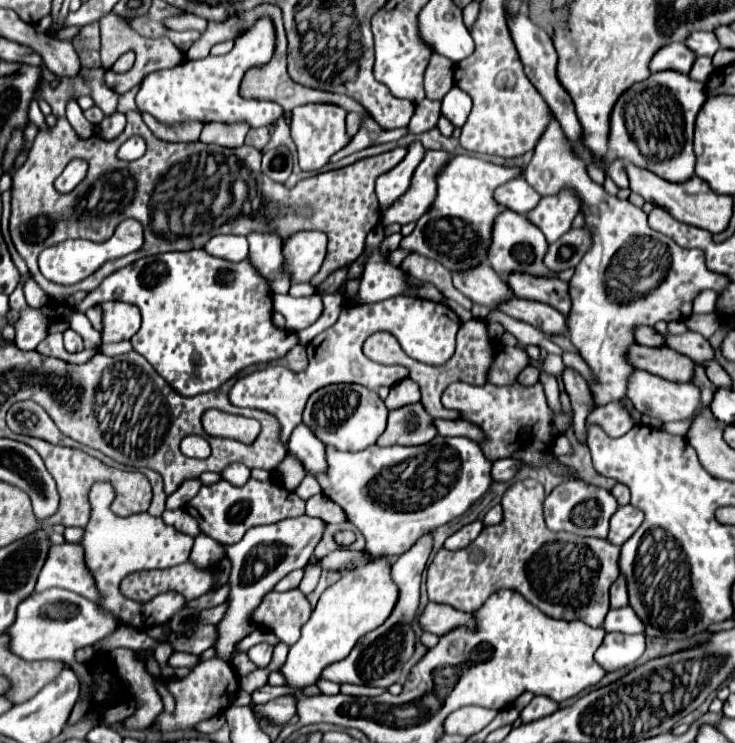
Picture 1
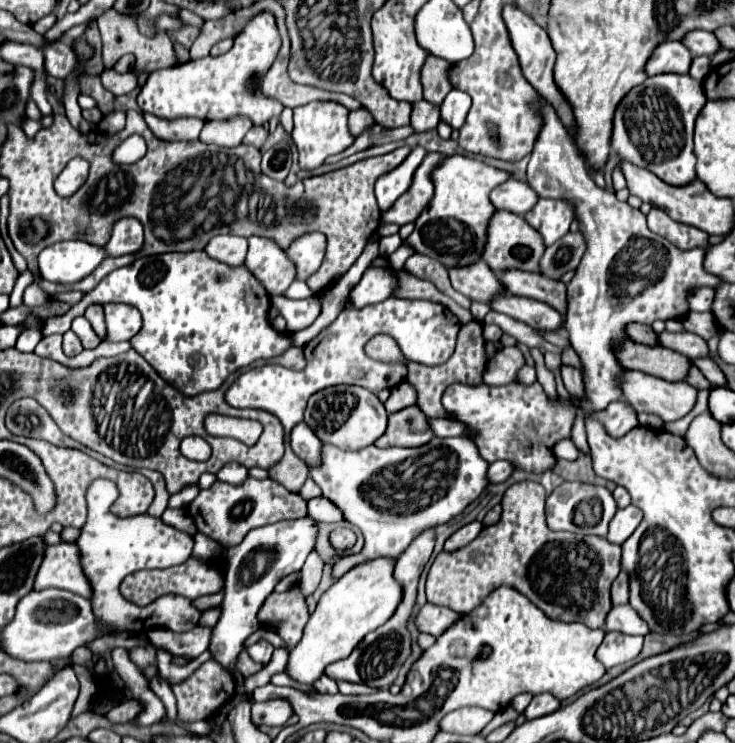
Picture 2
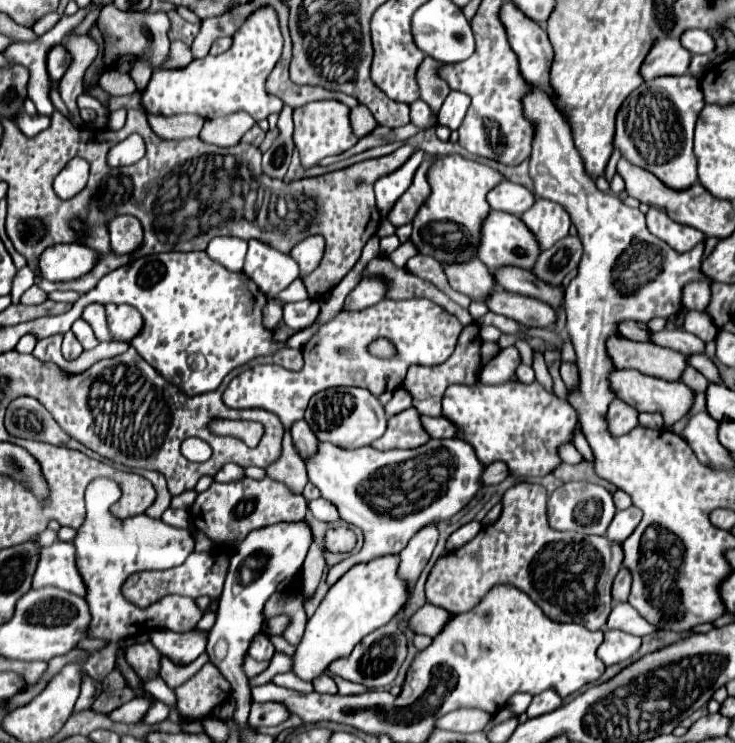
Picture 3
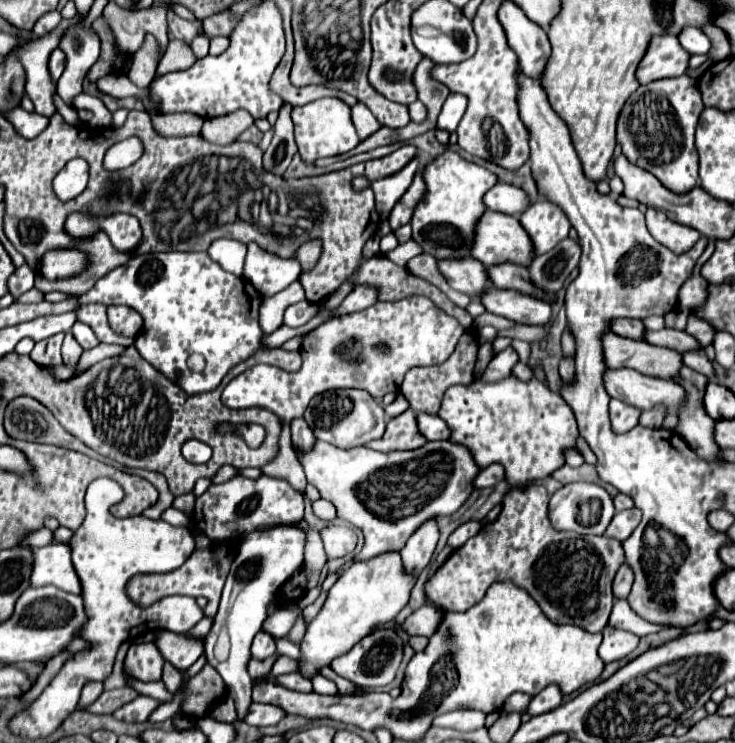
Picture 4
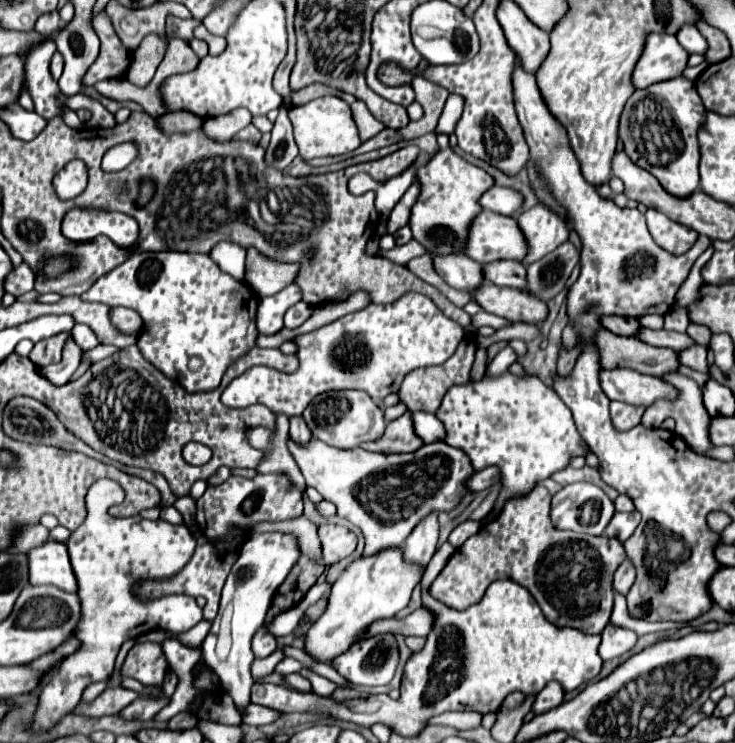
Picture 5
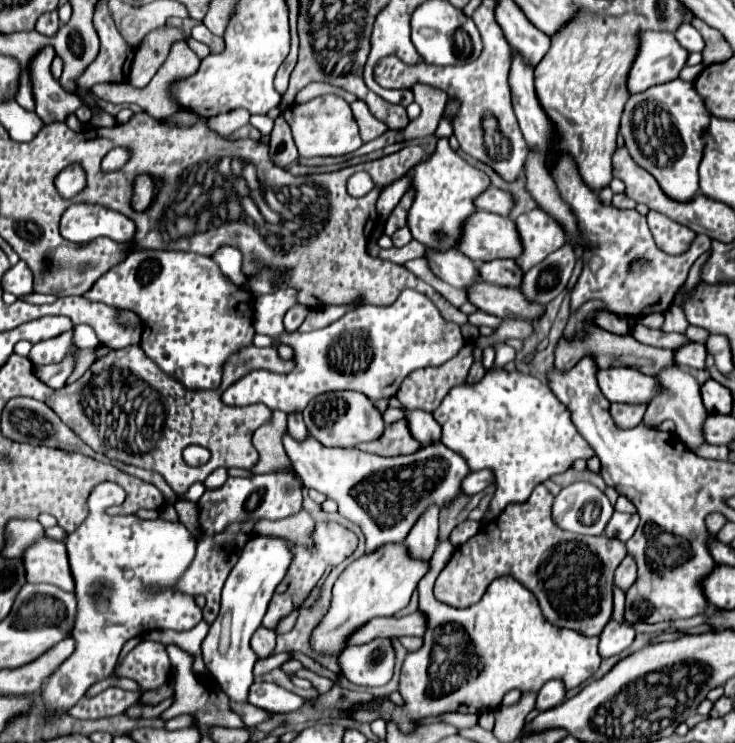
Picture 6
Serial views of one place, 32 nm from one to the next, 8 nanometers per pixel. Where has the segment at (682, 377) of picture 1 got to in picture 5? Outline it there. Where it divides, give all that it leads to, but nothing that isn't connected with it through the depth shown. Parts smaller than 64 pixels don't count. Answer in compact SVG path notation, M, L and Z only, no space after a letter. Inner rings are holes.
M600 330L596 336L602 366L604 368L632 368L636 372L664 378L680 368L678 352L670 348L648 346L638 338L616 336L608 330Z

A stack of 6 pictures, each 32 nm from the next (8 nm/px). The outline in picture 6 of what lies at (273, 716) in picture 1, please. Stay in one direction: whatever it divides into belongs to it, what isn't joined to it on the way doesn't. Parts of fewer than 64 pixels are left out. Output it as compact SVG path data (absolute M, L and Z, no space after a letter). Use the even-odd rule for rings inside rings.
M232 702L232 710L236 710L240 714L240 718L246 726L258 726L260 722L266 722L274 716L268 710L262 710L258 706L250 706L250 704L242 706L242 704L236 704L236 702Z

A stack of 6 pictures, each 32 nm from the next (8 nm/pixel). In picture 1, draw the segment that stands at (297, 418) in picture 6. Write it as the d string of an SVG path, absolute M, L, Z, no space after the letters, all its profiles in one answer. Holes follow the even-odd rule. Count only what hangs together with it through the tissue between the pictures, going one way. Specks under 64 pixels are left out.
M300 424L294 428L290 442L288 442L288 452L294 454L306 466L306 474L320 474L326 472L326 446L310 434L310 430Z

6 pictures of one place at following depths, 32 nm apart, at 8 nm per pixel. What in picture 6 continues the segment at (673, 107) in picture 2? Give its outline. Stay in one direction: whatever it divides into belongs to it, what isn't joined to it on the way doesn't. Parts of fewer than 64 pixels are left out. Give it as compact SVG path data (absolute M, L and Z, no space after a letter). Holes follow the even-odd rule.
M676 78L674 82L652 86L642 94L632 94L622 114L620 134L634 162L648 170L670 198L686 202L698 192L698 164L704 148L702 132L708 120L710 112L694 90L694 84Z

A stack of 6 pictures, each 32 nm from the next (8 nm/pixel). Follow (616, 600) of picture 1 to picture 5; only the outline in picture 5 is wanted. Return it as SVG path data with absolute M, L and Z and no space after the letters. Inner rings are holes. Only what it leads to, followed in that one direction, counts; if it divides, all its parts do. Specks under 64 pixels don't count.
M624 560L620 564L620 568L616 570L616 574L614 574L614 592L626 596L628 590L630 590L630 586L634 584L634 578L636 578L636 574L634 574L632 562L630 560Z

